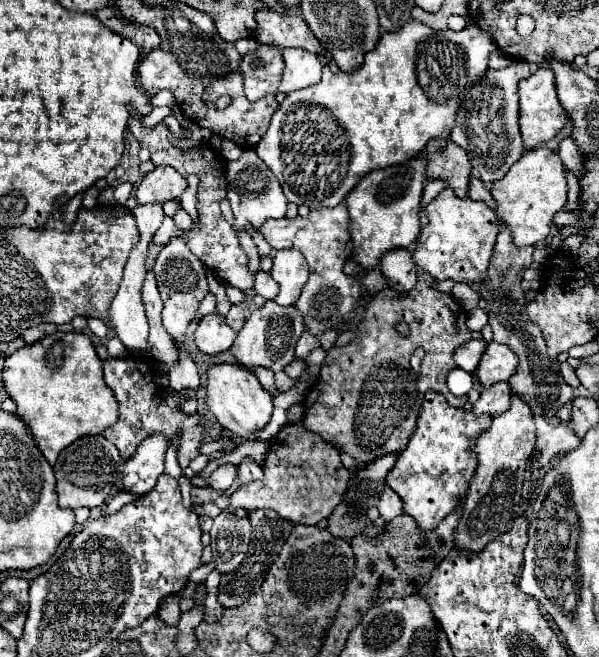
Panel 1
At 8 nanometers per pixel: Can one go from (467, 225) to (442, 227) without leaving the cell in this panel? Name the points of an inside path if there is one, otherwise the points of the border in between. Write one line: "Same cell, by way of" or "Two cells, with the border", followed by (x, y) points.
Same cell, by way of (464, 230)

